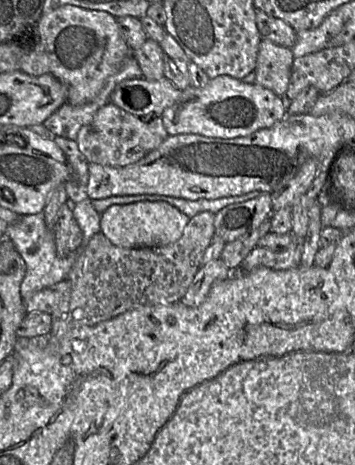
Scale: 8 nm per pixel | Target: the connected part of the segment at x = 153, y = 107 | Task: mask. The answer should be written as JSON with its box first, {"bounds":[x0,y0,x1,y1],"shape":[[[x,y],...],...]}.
{"bounds":[111,77,182,118],"shape":[[[165,77],[155,81],[134,78],[116,86],[111,102],[141,118],[161,118],[163,111],[181,94],[182,91]]]}

